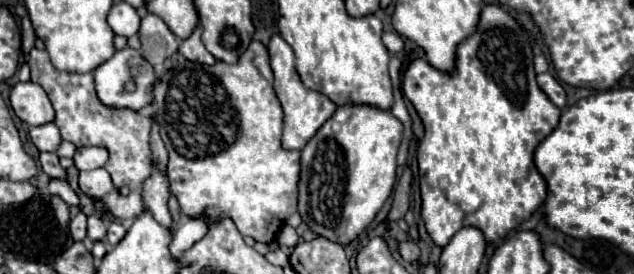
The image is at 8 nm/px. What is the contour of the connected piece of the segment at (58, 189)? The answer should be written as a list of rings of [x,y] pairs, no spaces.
[[[52,179],[48,184],[48,192],[50,195],[58,195],[69,206],[79,205],[79,197],[68,182]]]

